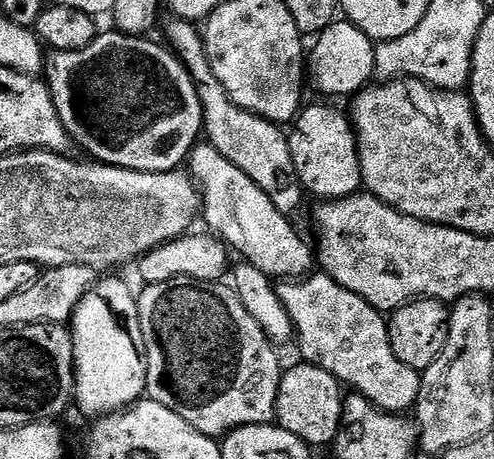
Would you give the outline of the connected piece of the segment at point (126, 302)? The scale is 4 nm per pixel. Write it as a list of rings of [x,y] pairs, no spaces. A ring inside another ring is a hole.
[[[104,280],[84,296],[70,322],[76,356],[75,404],[91,419],[119,413],[139,402],[148,388],[148,359],[144,352],[144,336],[140,326],[137,294],[124,281]]]

